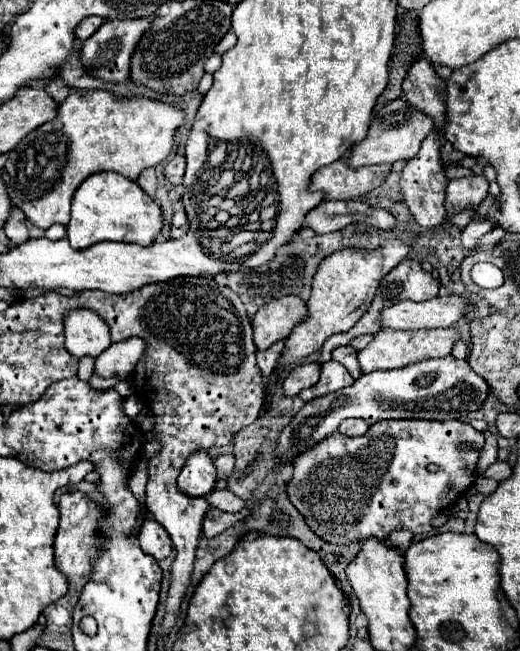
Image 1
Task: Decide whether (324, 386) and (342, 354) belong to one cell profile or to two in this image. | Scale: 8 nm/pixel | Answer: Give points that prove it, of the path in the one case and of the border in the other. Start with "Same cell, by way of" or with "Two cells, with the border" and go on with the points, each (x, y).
Two cells, with the border (331, 360), (341, 363), (355, 380)

